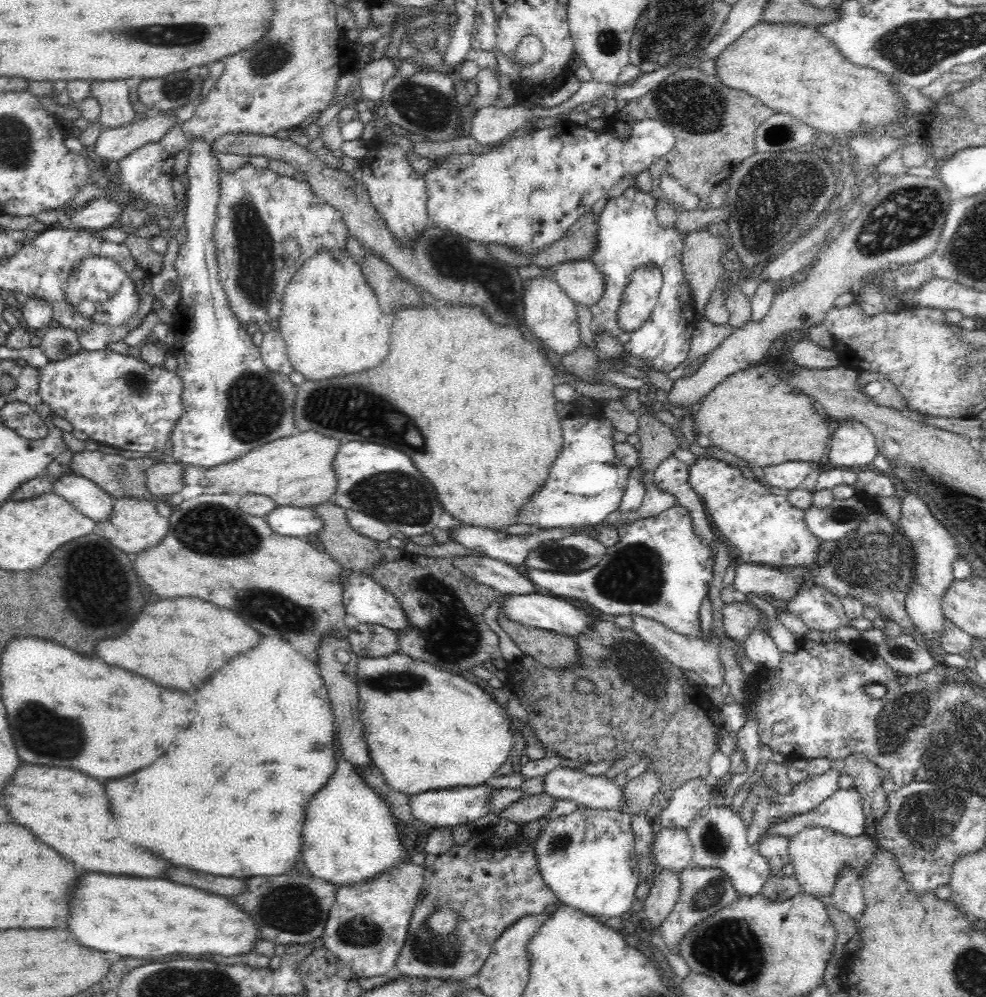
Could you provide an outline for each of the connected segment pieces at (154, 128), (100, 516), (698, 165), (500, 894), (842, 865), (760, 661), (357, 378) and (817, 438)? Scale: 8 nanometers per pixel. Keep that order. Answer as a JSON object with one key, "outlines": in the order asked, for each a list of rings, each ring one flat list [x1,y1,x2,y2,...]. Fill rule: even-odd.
{"outlines":[[[164,114,150,116,140,122,131,122,119,128,101,131,91,147,99,162,118,161,148,142,158,143,165,133,177,124,177,118]],[[68,473,62,478,52,480,56,494,73,504,80,514,98,522,108,522,113,513,113,499,88,478]],[[684,68,645,96,628,101,625,108,618,109,611,117,615,126,606,126,602,132,622,140,626,124,634,127,644,120,656,120,668,126,675,136,674,146,668,154,655,160,650,172,652,190,649,194,654,199,662,197,660,174,665,172,684,189,698,196,697,208,705,211,712,208,710,192,728,180,745,158,755,153,754,132,774,114,775,111,758,98,742,90,727,88,718,77,707,76,697,68]],[[520,834,511,839,496,836,493,844,481,843,474,848,470,844,470,854,466,860,462,854,460,864,456,864,456,850,450,847,450,850,436,856,434,863,425,868,424,882,409,922,405,945,395,964,395,973,425,979,466,980,483,967,496,939,510,924,528,914,541,915,548,904,558,902,540,876,533,846,528,847,527,851,519,849,522,848,519,845,522,842]],[[806,827,802,832,789,838,789,853,791,864,795,868,795,877,798,884,801,886,801,893,817,899,833,893,837,880,841,877,841,872,844,869,852,869,856,873,858,880,863,880,865,868,874,858,879,846,871,839,870,833,864,833,856,837,848,837,844,834,838,834,833,830,824,827]],[[760,627,752,629,749,637,744,642,745,655,759,668,767,671,778,670,782,664,783,653,776,647,768,633]],[[424,304,422,309,402,307,392,315,395,320,391,328,390,354,380,366,376,366,372,370,358,372,358,374,350,374,350,376,344,376,344,378,334,377,332,380,324,379,322,382,304,380,301,385,297,386,297,394,293,404,295,432,314,430,314,432,320,432,322,435,334,434,334,438,340,438,340,440,346,440,346,442,360,440,360,442,374,442,374,444,380,444,380,446,390,446,390,448,402,450,406,456,412,458,418,472,434,486,436,499,442,507,442,512,448,512,462,526,482,527,501,532,501,529,505,527,522,524,519,520,518,510,545,485,552,462,556,460,556,456,560,454,563,447,564,431,561,429,561,419,556,413,557,398,554,394,557,383,554,373,554,360,532,338,522,334,521,330,512,326,506,326,505,328,491,322,478,307,440,304,428,307],[396,416,406,416,408,418,408,428,402,428,402,424,396,420]],[[766,364,731,374,700,400,700,403,699,410,692,416,694,432,705,434,711,444,760,468,783,462,818,463,826,450,826,443,831,440,829,423,823,418,813,400,797,388,788,386,788,383,782,381,772,367]]]}

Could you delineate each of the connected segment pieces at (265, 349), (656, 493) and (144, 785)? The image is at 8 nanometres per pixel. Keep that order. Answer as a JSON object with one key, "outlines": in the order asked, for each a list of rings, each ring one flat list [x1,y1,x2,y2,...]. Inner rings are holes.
{"outlines":[[[276,326,263,336,259,351,266,369,287,377,293,371,288,362,282,335,280,335]],[[652,478,646,482,645,497,643,503,635,511,622,513,618,521,611,525,615,530,620,530,620,527,630,526,640,519,650,518,672,508,676,505,676,499,666,491,660,491,658,487,654,487]],[[264,636,262,642,248,654,248,656,234,656,222,670,218,670,196,694,196,714,194,720,188,724,186,730,182,730,176,738,176,742,170,746,168,754,158,758,152,766,120,778,106,784,106,794,112,804,112,814,118,824,118,830,122,838,146,848,154,856,172,862,176,866,190,866,194,870,214,874,214,876,234,876,234,878,250,878,250,876,274,876,281,875,294,868,298,858,301,856,302,829,305,822,305,811,312,798,318,790,329,781,337,767,336,750,334,750,333,712,330,710,330,699,328,698,325,682,320,676,319,666,313,666,309,660,305,660,298,650,290,646,286,639,270,638]]]}

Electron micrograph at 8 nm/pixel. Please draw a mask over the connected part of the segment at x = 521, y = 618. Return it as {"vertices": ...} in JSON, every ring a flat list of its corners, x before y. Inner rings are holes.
{"vertices":[[551,594,504,595,500,615,514,623,559,632,576,638,584,632,592,618,579,614,572,604]]}

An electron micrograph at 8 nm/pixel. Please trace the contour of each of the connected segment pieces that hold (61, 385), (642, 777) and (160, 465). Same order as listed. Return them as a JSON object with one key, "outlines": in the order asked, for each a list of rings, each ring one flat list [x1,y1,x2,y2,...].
{"outlines":[[[82,349,74,356,64,360,50,361,39,370,39,395,51,412,66,418,72,427,87,434,92,446,106,444,122,450,134,452,152,452,165,449,165,442,176,420,182,416,182,379,164,366,150,366,138,358,136,353,128,355,116,353,110,349,88,352]],[[644,771,638,777,633,778,622,788,623,804,618,812,630,816,636,813,646,813,652,805,652,798,658,792,660,779,652,771]],[[154,462,146,468,145,473,147,490,160,499,176,494,184,488,182,467,178,462]]]}

